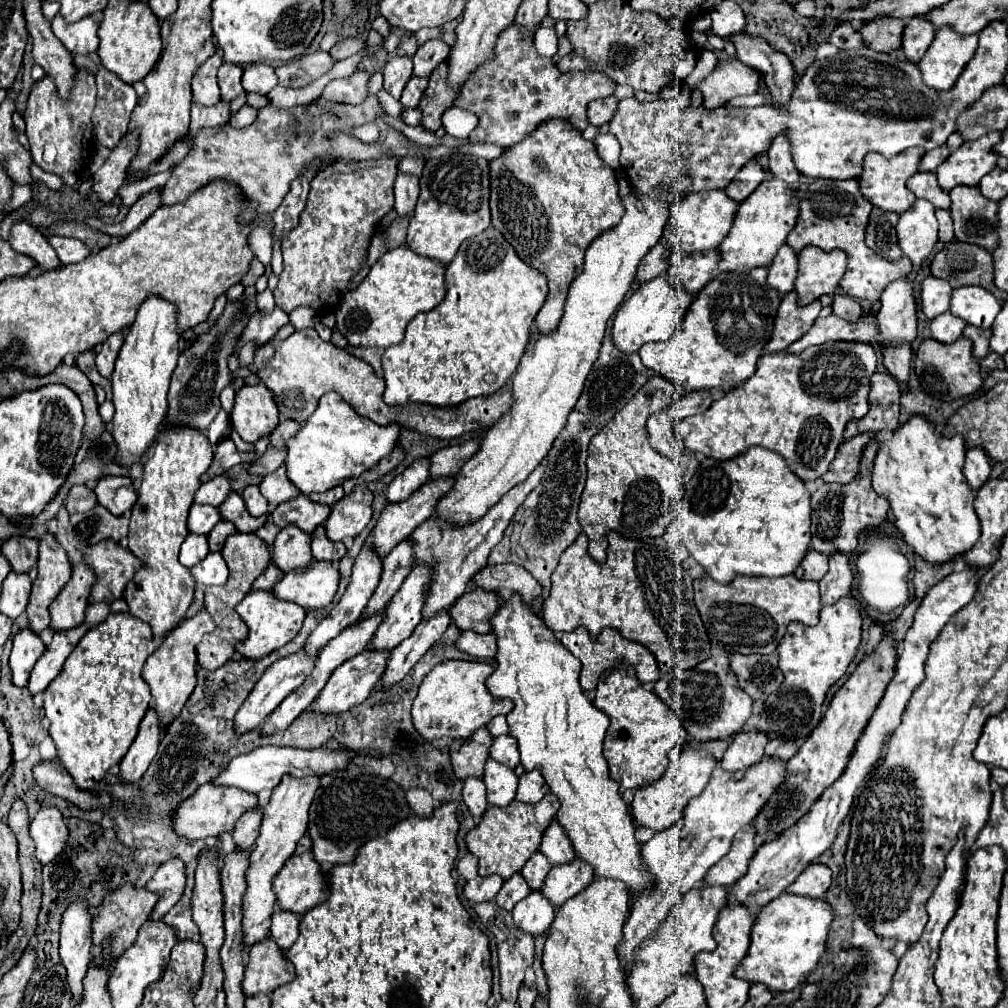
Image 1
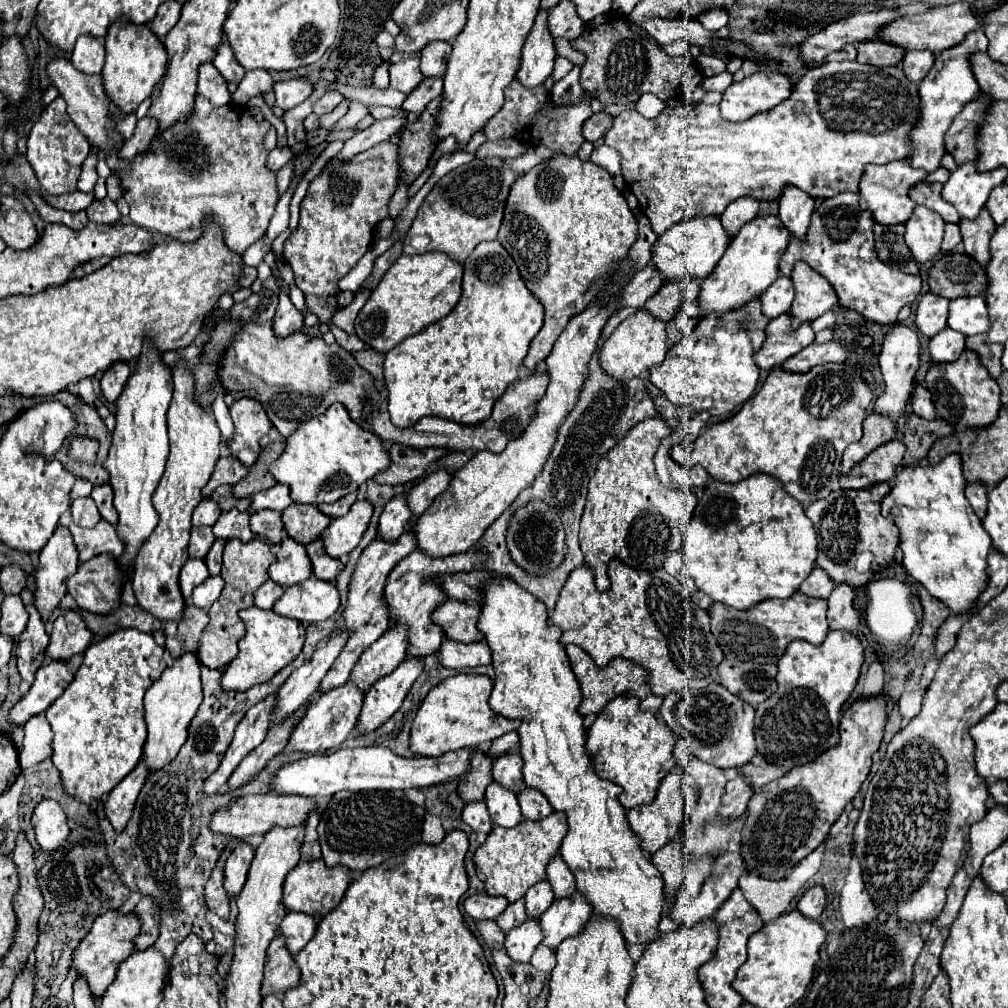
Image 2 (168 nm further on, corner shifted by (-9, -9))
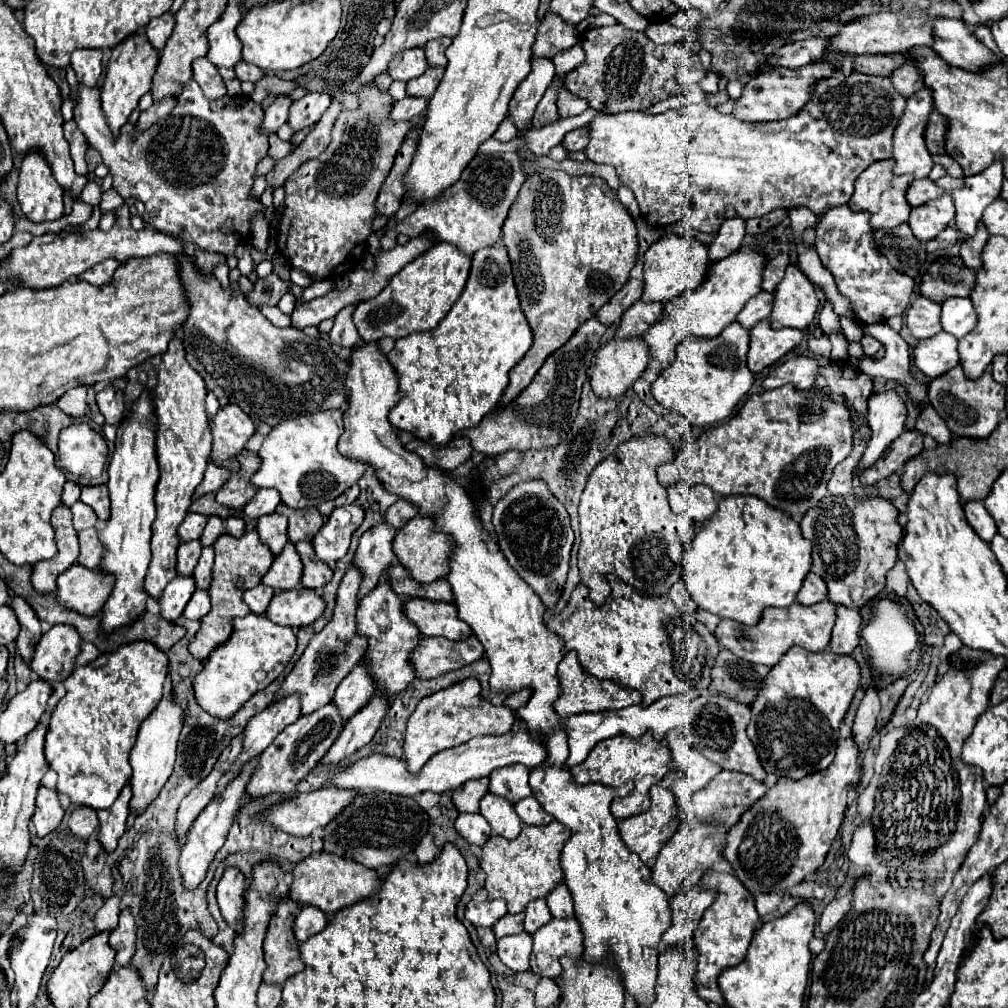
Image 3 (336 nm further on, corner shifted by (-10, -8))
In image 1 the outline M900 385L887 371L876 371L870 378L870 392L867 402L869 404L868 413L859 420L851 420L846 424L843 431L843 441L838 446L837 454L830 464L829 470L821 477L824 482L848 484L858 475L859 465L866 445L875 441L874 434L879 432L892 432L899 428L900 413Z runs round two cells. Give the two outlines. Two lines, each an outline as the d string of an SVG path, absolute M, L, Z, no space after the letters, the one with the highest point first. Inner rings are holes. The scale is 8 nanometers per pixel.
M876 371L870 378L867 402L868 413L859 420L851 420L843 431L843 441L857 434L892 432L899 428L900 385L887 371Z
M857 434L850 440L842 441L829 470L821 477L824 482L848 484L858 475L859 465L866 445L875 441L874 434Z

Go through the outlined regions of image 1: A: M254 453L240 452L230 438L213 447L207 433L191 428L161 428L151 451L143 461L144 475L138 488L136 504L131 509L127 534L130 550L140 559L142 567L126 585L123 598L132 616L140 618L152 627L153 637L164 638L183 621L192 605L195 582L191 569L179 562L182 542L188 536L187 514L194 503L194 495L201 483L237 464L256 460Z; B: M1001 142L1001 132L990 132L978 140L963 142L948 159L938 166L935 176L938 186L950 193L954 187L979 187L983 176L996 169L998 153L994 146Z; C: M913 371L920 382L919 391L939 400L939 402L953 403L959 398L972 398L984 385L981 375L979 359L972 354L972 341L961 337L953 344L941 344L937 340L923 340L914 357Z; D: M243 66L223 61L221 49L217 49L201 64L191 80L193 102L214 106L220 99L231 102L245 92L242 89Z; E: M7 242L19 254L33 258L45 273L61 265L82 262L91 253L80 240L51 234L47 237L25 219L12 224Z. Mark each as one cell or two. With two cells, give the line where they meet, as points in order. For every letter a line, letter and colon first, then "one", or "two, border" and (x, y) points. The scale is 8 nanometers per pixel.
A: two, border (214, 448), (210, 465), (199, 478), (201, 482)
B: one
C: one
D: two, border (222, 60), (216, 72), (221, 98)
E: two, border (48, 237), (47, 241), (61, 264)

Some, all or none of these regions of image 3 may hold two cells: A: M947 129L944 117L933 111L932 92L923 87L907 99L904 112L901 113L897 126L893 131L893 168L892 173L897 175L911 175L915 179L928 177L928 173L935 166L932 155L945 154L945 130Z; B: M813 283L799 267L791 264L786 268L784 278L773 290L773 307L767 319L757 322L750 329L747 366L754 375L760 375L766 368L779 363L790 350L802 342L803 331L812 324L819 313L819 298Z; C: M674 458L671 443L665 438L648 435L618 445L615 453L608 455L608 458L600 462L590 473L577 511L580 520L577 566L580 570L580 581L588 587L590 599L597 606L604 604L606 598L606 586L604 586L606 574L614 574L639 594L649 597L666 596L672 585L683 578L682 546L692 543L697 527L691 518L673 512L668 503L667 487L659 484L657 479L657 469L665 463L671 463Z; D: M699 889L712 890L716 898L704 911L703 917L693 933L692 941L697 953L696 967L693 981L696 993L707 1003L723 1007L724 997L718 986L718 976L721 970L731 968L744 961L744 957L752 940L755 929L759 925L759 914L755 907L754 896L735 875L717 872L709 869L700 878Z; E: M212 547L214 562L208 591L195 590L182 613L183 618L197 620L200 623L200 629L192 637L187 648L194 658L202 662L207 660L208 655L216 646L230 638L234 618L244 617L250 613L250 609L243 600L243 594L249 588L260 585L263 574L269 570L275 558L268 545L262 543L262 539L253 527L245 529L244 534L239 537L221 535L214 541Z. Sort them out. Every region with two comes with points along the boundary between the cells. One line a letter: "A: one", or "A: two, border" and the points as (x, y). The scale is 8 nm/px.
A: two, border (933, 111), (927, 117), (923, 129), (924, 144), (931, 155)
B: two, border (768, 319), (769, 324), (773, 328), (779, 329), (786, 326), (802, 331)
C: one
D: one
E: two, border (208, 591), (210, 608), (199, 621)

